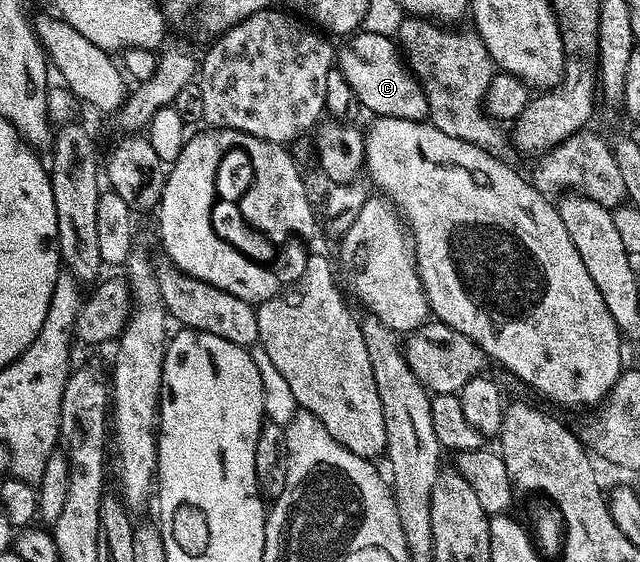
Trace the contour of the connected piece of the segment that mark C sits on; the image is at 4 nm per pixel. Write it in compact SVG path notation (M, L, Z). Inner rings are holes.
M360 31L348 42L344 50L339 50L338 69L345 76L361 106L365 105L376 117L422 122L429 120L430 103L424 88L408 68L393 38Z

